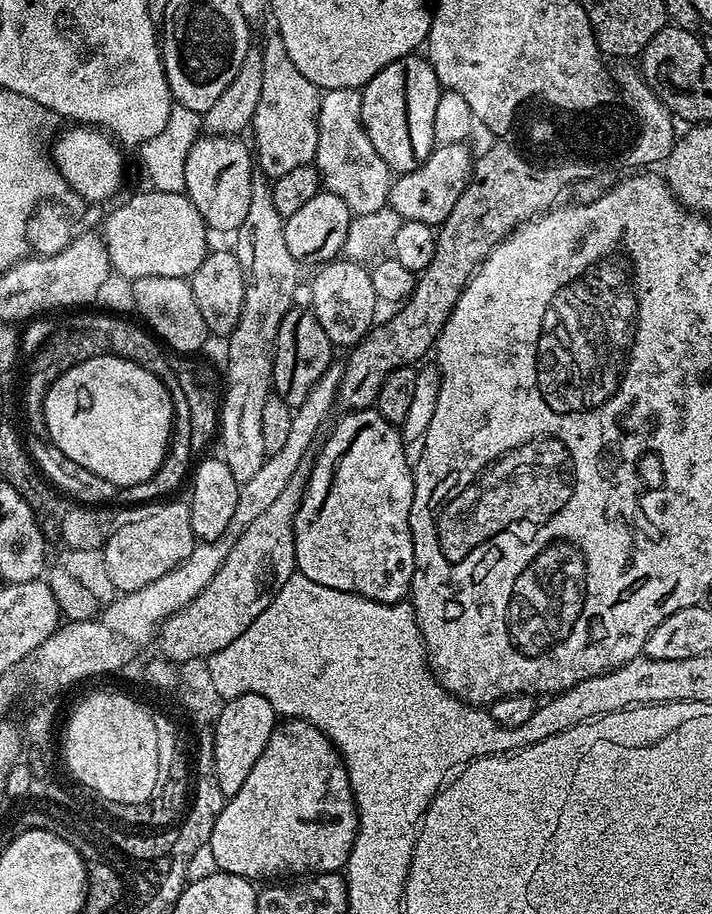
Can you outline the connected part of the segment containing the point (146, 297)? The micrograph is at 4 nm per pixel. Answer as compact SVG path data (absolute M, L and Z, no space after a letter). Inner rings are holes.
M151 276L132 281L132 286L135 311L140 311L139 319L147 325L152 335L167 345L169 349L172 347L173 353L199 353L196 351L203 346L204 339L209 339L210 333L206 322L202 322L198 302L194 302L194 290L191 283L185 278Z

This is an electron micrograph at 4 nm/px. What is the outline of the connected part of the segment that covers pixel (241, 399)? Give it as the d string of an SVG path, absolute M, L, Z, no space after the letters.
M263 174L253 175L252 185L250 186L250 210L246 213L246 218L242 221L242 226L234 234L234 251L238 262L242 262L242 274L246 278L246 298L242 306L242 314L238 318L238 326L234 326L232 335L227 337L226 344L228 344L228 376L226 372L226 383L222 388L222 403L218 413L218 445L220 444L220 452L218 452L219 459L226 462L226 466L230 466L230 474L234 474L236 483L239 485L250 482L250 478L254 478L257 470L262 470L266 453L262 442L262 410L265 409L266 400L268 396L273 395L274 389L272 387L272 371L274 370L274 354L276 353L276 339L278 338L278 326L282 326L282 318L294 306L294 286L301 283L302 276L300 276L301 269L296 263L294 254L290 254L290 249L286 246L286 230L284 229L285 217L278 214L278 210L274 210L274 194L272 193L272 186L269 177Z

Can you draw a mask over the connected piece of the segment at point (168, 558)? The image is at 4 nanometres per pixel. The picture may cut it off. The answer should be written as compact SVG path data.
M153 502L141 507L126 526L118 526L105 542L102 549L104 572L117 593L142 590L142 586L158 582L162 574L170 574L170 570L186 562L196 549L198 541L190 526L191 507L187 503L168 503L172 502Z

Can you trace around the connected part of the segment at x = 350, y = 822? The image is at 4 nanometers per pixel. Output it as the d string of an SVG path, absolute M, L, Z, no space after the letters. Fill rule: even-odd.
M295 718L285 719L277 723L275 730L270 734L270 742L266 742L266 750L262 750L262 755L258 757L258 762L254 762L254 767L250 770L246 782L242 782L242 790L234 794L225 803L222 814L214 822L214 834L210 834L208 846L214 852L214 862L221 872L246 876L249 880L259 881L259 876L276 876L272 878L292 878L295 872L300 874L319 874L321 872L340 872L347 865L348 855L354 846L356 837L356 827L360 825L360 818L356 815L356 799L352 797L352 787L348 781L348 772L344 769L344 761L331 740L322 734L313 724L308 724L304 720Z

